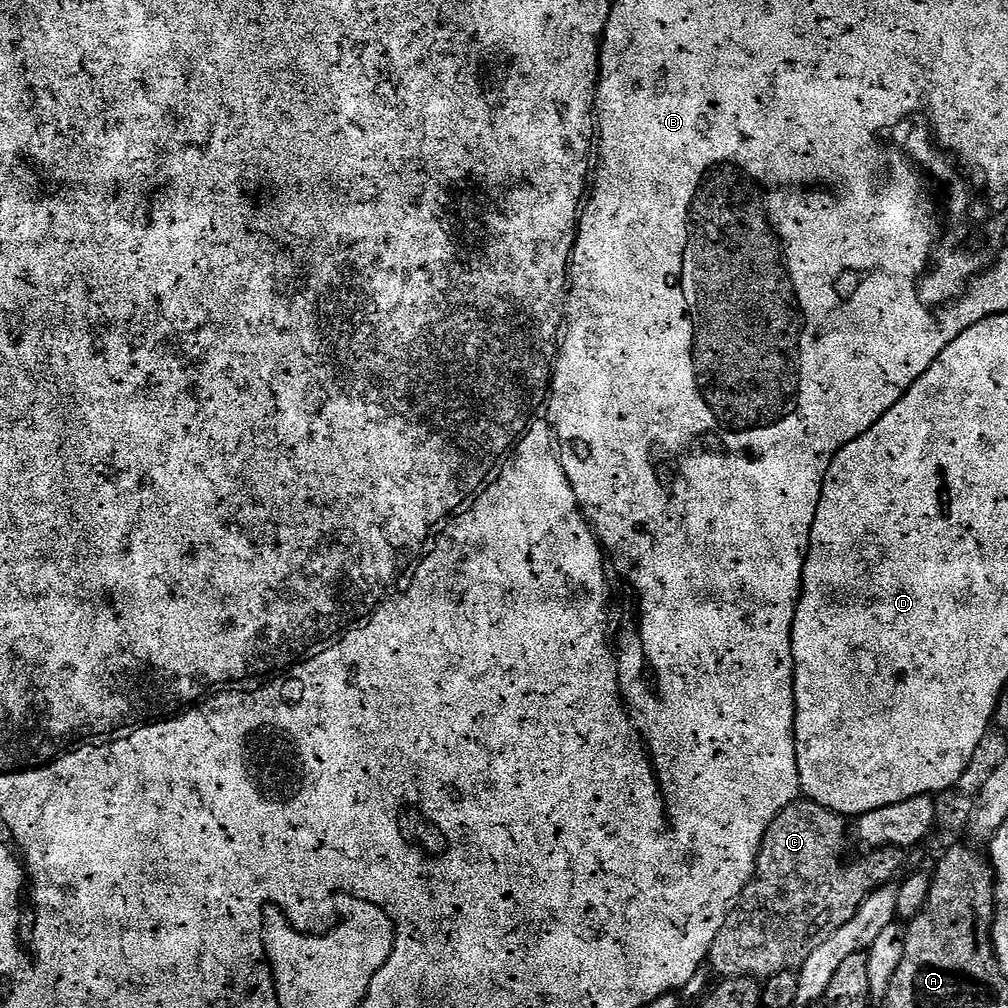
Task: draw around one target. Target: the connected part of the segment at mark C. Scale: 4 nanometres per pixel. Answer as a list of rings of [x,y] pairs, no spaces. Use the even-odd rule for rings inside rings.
[[[798,798],[793,804],[783,808],[778,814],[778,818],[774,818],[774,822],[770,822],[766,834],[762,838],[762,846],[756,859],[756,875],[752,877],[752,881],[745,886],[736,903],[728,911],[726,922],[722,922],[722,930],[718,930],[718,936],[714,938],[714,942],[708,951],[707,963],[710,968],[712,964],[713,970],[718,974],[717,977],[746,976],[749,978],[767,978],[778,974],[780,971],[799,970],[806,962],[806,958],[810,958],[810,954],[814,954],[814,950],[818,950],[818,946],[822,946],[822,942],[826,942],[826,938],[830,938],[830,934],[834,934],[834,930],[844,926],[854,916],[858,906],[873,890],[883,887],[893,879],[892,875],[904,864],[905,853],[898,848],[882,848],[869,851],[864,854],[868,856],[862,857],[861,860],[851,860],[848,857],[848,832],[850,836],[849,821],[841,816],[839,812],[830,810],[826,806],[807,798]]]

